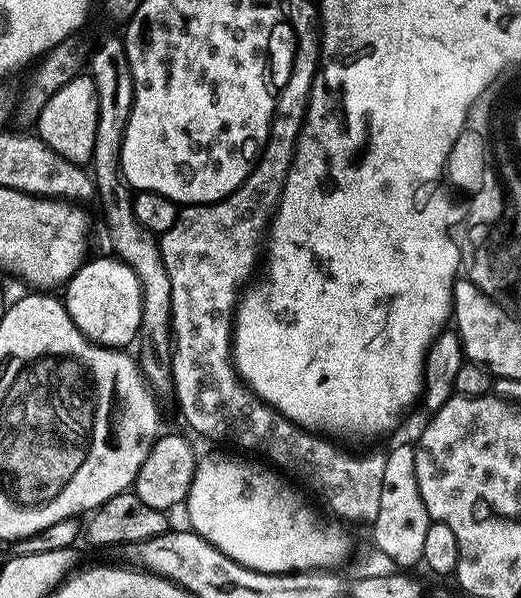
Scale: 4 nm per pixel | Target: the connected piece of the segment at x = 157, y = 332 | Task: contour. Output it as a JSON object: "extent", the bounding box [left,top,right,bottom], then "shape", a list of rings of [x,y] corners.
{"extent":[90,36,172,394],"shape":[[[119,36],[108,37],[90,53],[90,76],[98,87],[98,135],[94,135],[94,151],[90,162],[90,177],[96,180],[96,193],[100,196],[100,209],[104,212],[104,229],[108,232],[111,252],[134,271],[140,284],[140,332],[138,366],[143,379],[155,392],[171,394],[172,378],[172,300],[170,299],[170,275],[162,263],[160,242],[134,215],[132,202],[134,190],[122,171],[122,143],[134,103],[134,83],[123,40]]]}

